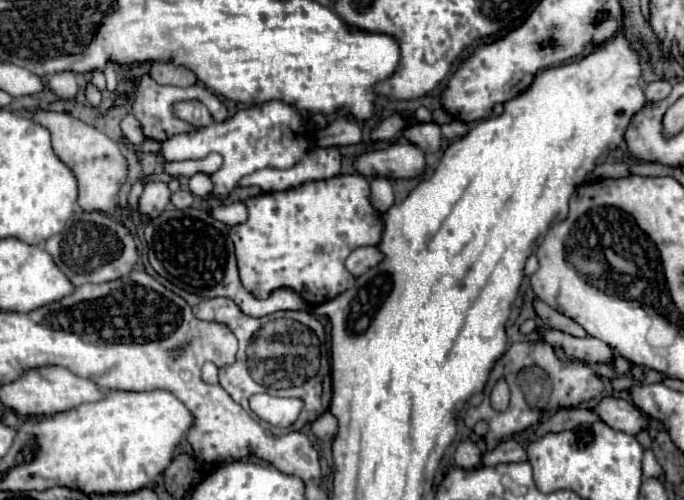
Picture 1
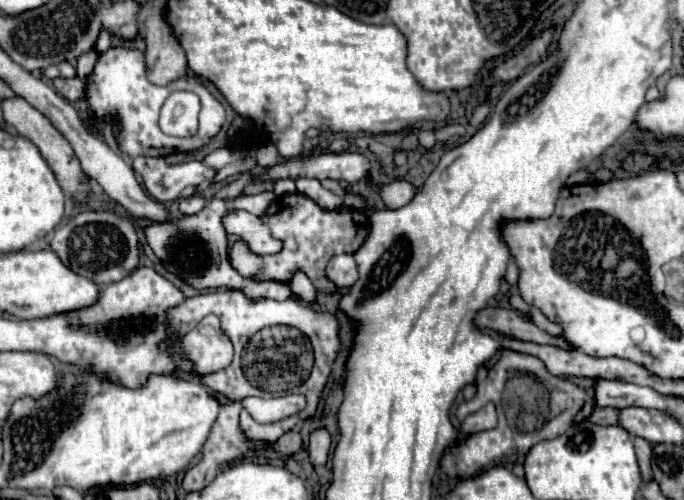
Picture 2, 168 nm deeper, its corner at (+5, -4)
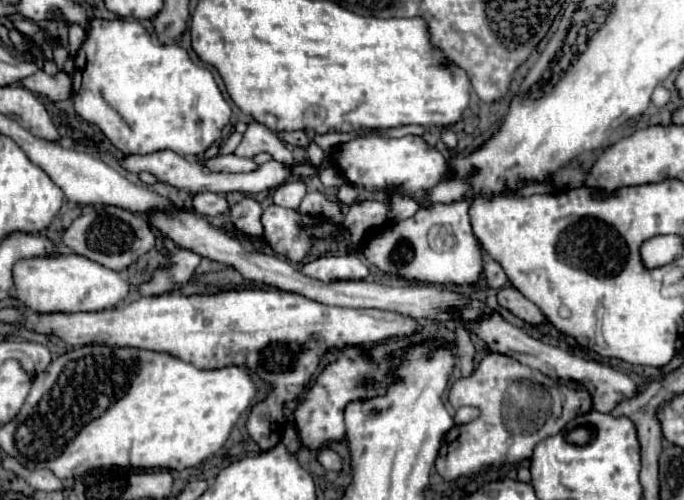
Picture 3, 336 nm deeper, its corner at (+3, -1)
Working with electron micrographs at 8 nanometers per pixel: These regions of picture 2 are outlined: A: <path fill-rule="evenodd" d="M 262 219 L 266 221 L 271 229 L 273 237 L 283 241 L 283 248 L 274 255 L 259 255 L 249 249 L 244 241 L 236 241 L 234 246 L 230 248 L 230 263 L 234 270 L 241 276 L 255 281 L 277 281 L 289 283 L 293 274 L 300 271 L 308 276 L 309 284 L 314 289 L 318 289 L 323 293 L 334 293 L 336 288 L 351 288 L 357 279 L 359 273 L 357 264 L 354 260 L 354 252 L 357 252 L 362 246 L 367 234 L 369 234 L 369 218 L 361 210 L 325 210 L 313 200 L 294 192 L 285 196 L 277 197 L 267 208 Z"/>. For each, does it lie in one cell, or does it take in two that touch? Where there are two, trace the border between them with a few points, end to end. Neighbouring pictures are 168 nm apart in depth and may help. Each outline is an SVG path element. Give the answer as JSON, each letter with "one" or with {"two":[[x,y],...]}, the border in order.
{"A":{"two":[[351,255],[349,253],[336,254],[324,268],[326,277],[336,287]]}}

